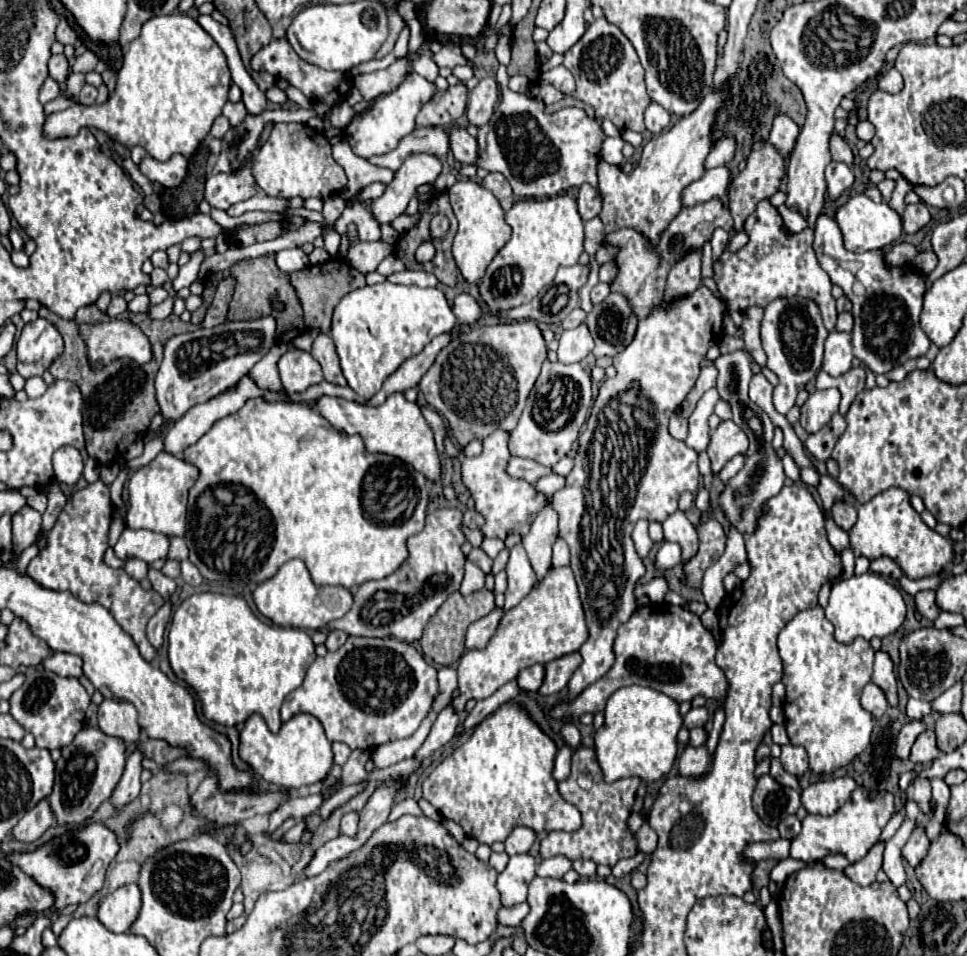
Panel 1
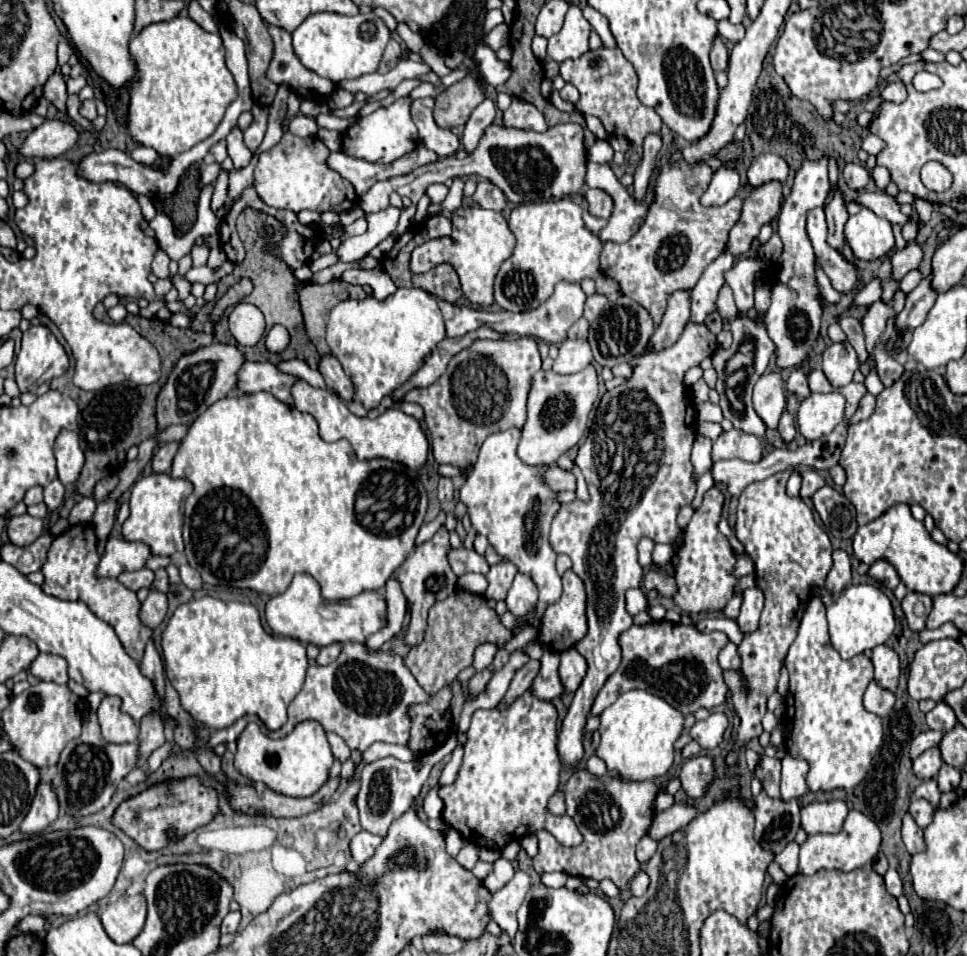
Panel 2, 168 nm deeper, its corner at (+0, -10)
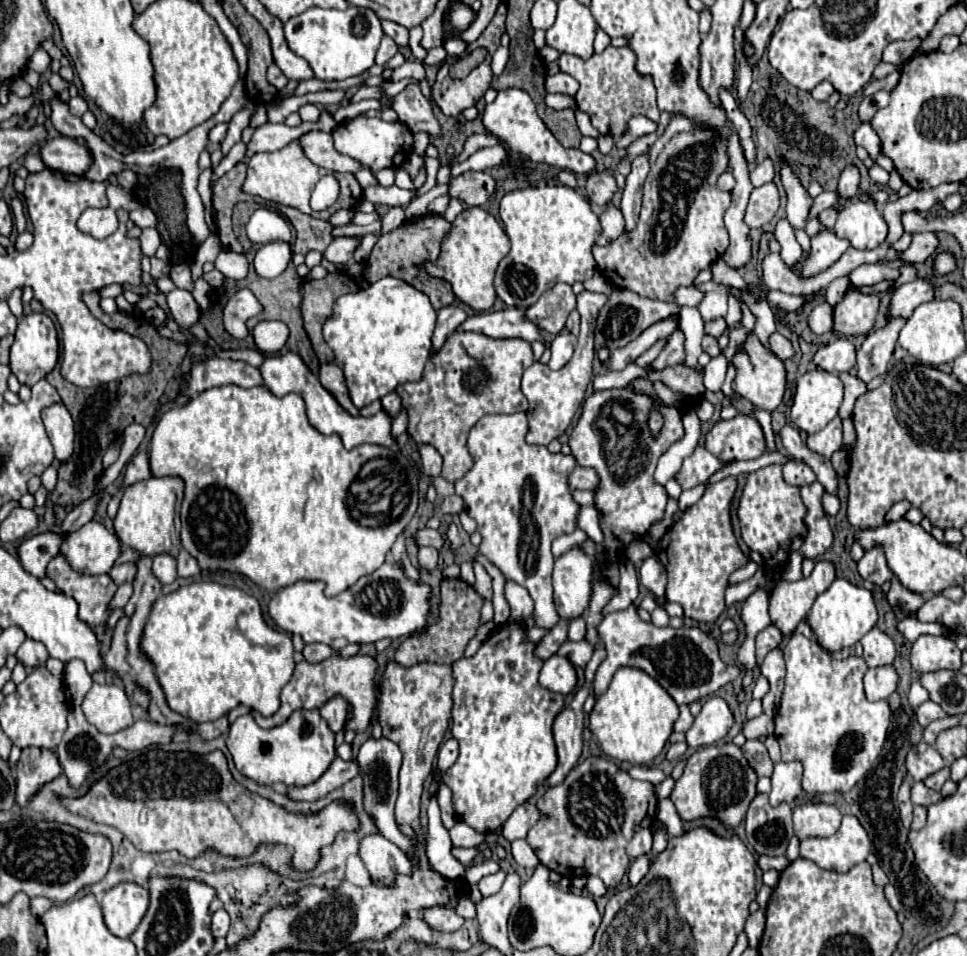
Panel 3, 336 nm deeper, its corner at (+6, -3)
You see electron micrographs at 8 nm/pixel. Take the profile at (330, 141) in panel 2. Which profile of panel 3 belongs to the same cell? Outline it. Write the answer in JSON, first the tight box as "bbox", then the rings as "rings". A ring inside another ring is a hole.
{"bbox":[299,105,321,123],"rings":[[[303,105],[303,107],[299,109],[299,115],[301,115],[301,119],[303,119],[303,121],[315,123],[315,121],[319,121],[321,111],[319,111],[315,105]]]}

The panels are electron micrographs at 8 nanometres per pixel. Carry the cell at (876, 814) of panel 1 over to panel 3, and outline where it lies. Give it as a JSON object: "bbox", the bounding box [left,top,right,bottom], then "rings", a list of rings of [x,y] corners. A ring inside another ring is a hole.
{"bbox":[801,815,871,873],"rings":[[[845,815],[839,831],[831,837],[809,837],[809,839],[801,841],[801,857],[803,859],[817,863],[821,869],[831,869],[831,871],[839,871],[839,873],[845,873],[853,865],[863,863],[865,857],[869,855],[869,851],[871,851],[869,835],[855,815]]]}

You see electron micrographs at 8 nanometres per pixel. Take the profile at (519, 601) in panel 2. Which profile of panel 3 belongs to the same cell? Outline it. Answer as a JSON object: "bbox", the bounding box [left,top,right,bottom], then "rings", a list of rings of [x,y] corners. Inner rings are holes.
{"bbox":[443,581,563,833],"rings":[[[515,581],[505,583],[505,599],[511,607],[511,619],[507,625],[497,627],[481,649],[467,659],[455,661],[453,667],[453,737],[459,741],[459,759],[445,773],[443,783],[453,791],[455,817],[471,825],[479,833],[491,833],[499,829],[513,809],[525,803],[537,793],[537,787],[555,771],[557,753],[551,735],[551,723],[555,715],[563,709],[563,695],[543,689],[537,681],[543,661],[533,655],[533,643],[525,641],[525,631],[521,619],[533,613],[533,601],[527,589],[515,585]]]}

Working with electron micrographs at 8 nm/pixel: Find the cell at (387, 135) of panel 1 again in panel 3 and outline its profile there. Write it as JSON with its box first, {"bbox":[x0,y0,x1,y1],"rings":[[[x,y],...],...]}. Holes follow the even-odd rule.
{"bbox":[333,117,413,173],"rings":[[[357,117],[349,123],[341,123],[333,133],[335,149],[343,155],[349,155],[361,161],[367,169],[377,173],[383,167],[399,167],[411,153],[413,147],[413,133],[403,123],[387,123],[379,117]]]}

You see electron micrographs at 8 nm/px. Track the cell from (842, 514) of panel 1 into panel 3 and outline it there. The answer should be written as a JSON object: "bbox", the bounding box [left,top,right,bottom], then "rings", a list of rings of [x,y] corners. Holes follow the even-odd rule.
{"bbox":[821,491,839,517],"rings":[[[825,491],[825,495],[823,495],[821,501],[823,501],[823,509],[825,509],[827,515],[835,517],[839,513],[839,497],[835,493],[827,493]]]}

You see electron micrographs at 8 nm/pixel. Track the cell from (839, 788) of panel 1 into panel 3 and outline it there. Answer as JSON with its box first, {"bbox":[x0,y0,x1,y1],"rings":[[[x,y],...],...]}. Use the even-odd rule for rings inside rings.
{"bbox":[793,803,841,839],"rings":[[[805,803],[793,809],[793,829],[799,839],[829,837],[839,829],[841,817],[831,803]]]}

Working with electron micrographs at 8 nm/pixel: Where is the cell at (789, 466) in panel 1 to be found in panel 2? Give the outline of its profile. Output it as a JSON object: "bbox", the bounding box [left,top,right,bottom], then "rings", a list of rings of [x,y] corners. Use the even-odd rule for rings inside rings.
{"bbox":[801,470,825,498],"rings":[[[807,470],[801,472],[803,476],[803,486],[801,486],[801,498],[811,498],[819,488],[825,486],[825,480],[815,472],[815,470]]]}

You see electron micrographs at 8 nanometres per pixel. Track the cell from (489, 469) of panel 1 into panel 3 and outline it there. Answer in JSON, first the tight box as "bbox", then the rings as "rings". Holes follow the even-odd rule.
{"bbox":[455,413,579,629],"rings":[[[525,413],[487,415],[479,419],[477,425],[471,429],[471,435],[467,441],[469,453],[475,463],[465,473],[465,477],[455,483],[455,493],[463,497],[467,515],[477,521],[477,531],[483,537],[479,551],[493,565],[501,569],[505,579],[511,579],[529,591],[529,595],[535,601],[535,611],[533,611],[535,625],[541,629],[551,629],[559,621],[559,615],[553,603],[553,585],[551,585],[551,569],[553,569],[551,541],[575,529],[575,517],[579,513],[579,505],[573,501],[571,489],[567,487],[565,477],[573,471],[577,463],[573,455],[549,453],[547,447],[527,445],[525,433],[527,433]]]}

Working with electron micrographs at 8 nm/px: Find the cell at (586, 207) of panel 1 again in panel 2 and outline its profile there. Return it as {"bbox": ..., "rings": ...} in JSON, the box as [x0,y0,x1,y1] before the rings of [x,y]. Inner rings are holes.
{"bbox":[585,190,613,218],"rings":[[[587,190],[585,194],[587,202],[589,202],[589,212],[593,216],[599,216],[599,218],[609,218],[611,216],[611,210],[613,210],[613,198],[605,192],[605,190]]]}

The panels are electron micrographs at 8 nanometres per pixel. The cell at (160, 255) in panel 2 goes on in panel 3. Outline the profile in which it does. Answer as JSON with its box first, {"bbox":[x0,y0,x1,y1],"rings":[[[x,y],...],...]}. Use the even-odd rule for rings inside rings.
{"bbox":[139,229,161,257],"rings":[[[143,229],[139,241],[141,241],[143,255],[147,255],[147,257],[153,257],[155,251],[157,251],[158,247],[161,245],[161,238],[157,229]]]}

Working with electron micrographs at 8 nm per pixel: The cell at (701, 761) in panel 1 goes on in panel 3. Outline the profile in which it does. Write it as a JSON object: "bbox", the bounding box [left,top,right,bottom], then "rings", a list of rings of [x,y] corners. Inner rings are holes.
{"bbox":[671,743,757,827],"rings":[[[733,743],[709,745],[709,747],[697,749],[695,753],[691,753],[687,757],[685,771],[683,771],[681,779],[675,781],[671,801],[677,809],[677,813],[687,821],[693,821],[697,817],[715,815],[727,827],[735,827],[743,821],[745,811],[757,793],[755,783],[757,783],[757,775],[749,767],[749,763],[743,757],[739,747],[735,747]]]}

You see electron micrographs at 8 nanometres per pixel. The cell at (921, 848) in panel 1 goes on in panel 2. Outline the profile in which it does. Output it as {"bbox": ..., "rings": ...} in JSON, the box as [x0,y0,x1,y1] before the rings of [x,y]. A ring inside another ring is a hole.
{"bbox":[903,812,925,854],"rings":[[[907,812],[903,816],[903,842],[907,846],[907,850],[913,854],[913,852],[921,852],[921,848],[925,848],[925,842],[923,842],[923,830],[915,824],[913,816]]]}

